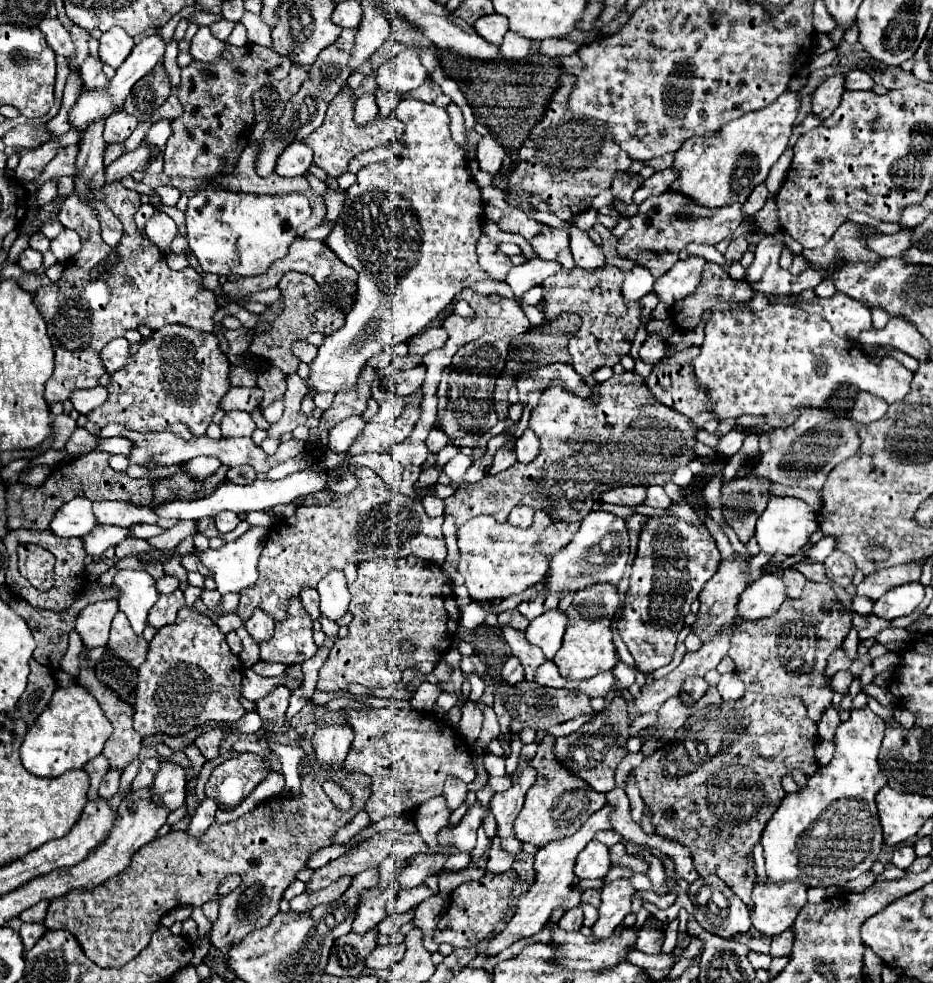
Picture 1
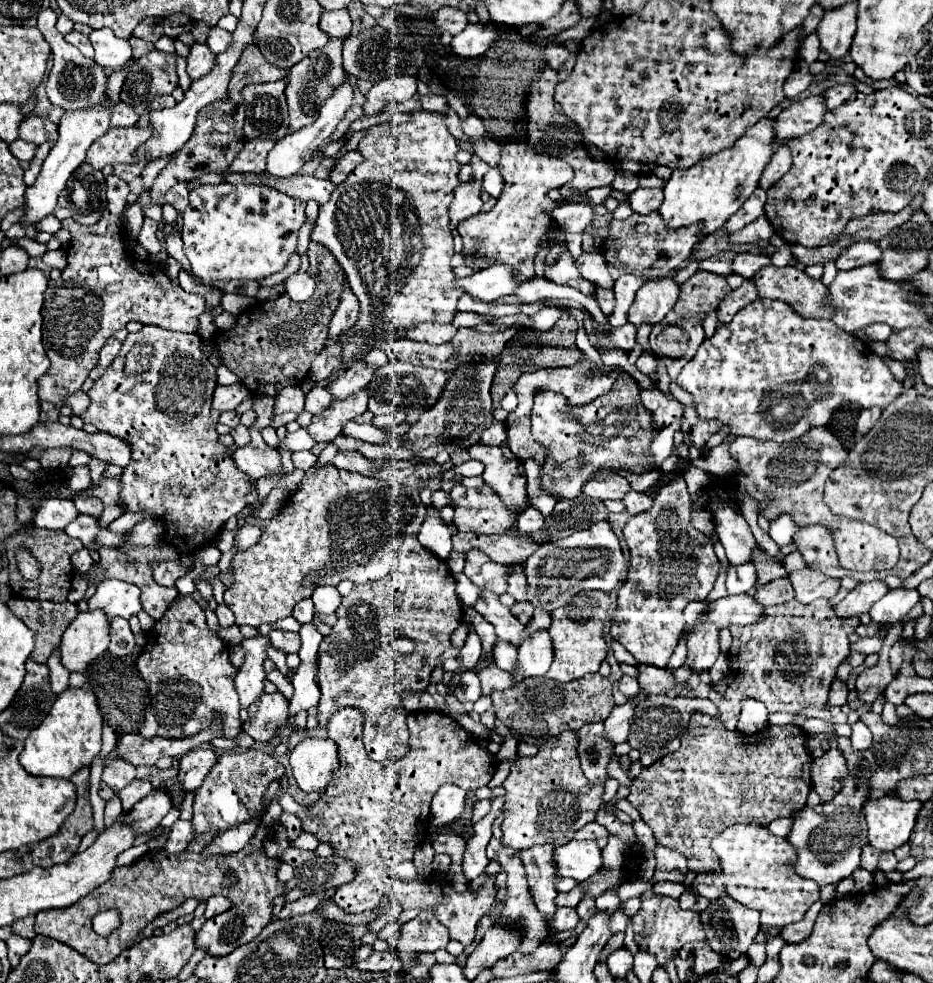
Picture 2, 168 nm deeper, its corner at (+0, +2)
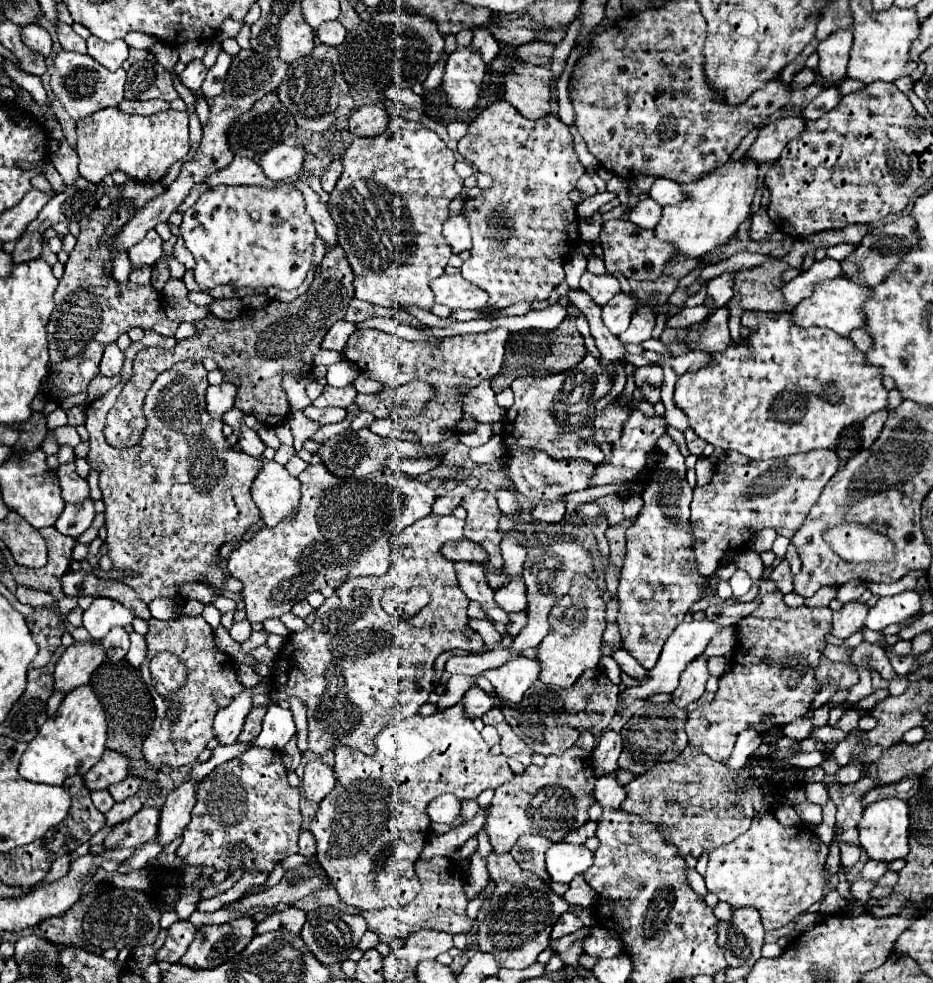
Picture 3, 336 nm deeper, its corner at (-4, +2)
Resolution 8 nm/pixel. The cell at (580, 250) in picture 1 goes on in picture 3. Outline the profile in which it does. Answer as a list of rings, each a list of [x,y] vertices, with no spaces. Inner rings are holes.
[[[584,272],[580,280],[580,288],[590,294],[592,302],[596,302],[598,306],[604,306],[608,300],[612,300],[620,292],[620,282],[610,274],[594,276],[590,272]]]

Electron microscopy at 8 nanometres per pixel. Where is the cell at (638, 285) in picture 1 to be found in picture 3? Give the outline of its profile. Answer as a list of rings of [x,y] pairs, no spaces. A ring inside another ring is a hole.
[[[618,294],[602,308],[602,320],[614,336],[620,336],[628,328],[632,306],[634,306],[634,300],[630,296]]]

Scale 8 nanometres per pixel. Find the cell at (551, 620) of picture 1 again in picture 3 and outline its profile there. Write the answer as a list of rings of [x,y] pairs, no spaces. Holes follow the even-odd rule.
[[[520,656],[518,660],[510,660],[500,668],[482,672],[494,686],[496,696],[502,702],[518,704],[524,698],[524,692],[538,678],[538,662]]]

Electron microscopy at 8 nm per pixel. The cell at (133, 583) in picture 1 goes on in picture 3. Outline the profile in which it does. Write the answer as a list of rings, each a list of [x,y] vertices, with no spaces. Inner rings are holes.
[[[94,598],[88,610],[84,610],[82,616],[82,626],[90,632],[94,640],[100,640],[110,632],[114,626],[126,626],[132,624],[136,616],[130,614],[128,608],[118,604],[116,600],[106,600],[106,598]]]

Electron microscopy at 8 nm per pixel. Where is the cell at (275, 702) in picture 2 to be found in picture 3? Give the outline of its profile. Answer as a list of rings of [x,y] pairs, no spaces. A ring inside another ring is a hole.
[[[252,708],[252,710],[250,710],[250,714],[246,716],[246,722],[244,722],[244,726],[242,726],[242,732],[240,732],[240,736],[238,736],[238,742],[248,744],[248,742],[256,740],[256,736],[258,736],[260,730],[262,730],[264,714],[266,714],[266,708]]]

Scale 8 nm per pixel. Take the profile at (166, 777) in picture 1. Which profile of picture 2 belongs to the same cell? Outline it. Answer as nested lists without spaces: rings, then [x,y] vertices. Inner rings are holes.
[[[154,788],[144,800],[140,800],[132,812],[126,816],[126,822],[134,826],[138,834],[146,834],[160,824],[160,820],[172,810],[172,798],[168,790]]]

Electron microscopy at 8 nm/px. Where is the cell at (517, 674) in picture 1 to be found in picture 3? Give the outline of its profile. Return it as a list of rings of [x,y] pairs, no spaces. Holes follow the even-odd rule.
[[[478,686],[466,690],[464,694],[464,714],[468,718],[480,718],[494,706],[494,700]]]

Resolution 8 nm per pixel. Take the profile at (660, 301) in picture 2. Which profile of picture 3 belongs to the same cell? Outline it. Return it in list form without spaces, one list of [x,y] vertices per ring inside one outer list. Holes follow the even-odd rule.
[[[652,296],[650,302],[642,304],[640,306],[640,312],[636,312],[632,316],[632,322],[630,322],[630,328],[626,332],[622,332],[620,342],[622,344],[642,344],[644,340],[652,338],[652,328],[654,328],[654,320],[656,320],[656,314],[650,310],[650,304],[658,304],[658,296]]]

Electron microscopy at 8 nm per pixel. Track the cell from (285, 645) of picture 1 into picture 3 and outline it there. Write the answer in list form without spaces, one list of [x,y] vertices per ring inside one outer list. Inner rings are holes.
[[[278,618],[266,620],[266,622],[264,622],[264,630],[266,630],[266,632],[272,632],[272,634],[280,634],[282,638],[288,638],[288,634],[290,634],[290,630],[288,630]]]

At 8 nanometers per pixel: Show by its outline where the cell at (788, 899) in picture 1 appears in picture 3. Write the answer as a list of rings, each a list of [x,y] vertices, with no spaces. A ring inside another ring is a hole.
[[[756,812],[752,818],[752,826],[748,832],[740,834],[730,844],[716,848],[710,852],[708,868],[706,868],[706,886],[708,892],[714,892],[720,900],[728,902],[732,908],[756,908],[762,916],[764,930],[778,930],[808,912],[812,904],[816,904],[826,888],[826,876],[822,872],[824,862],[828,858],[828,844],[824,844],[814,830],[806,826],[782,826],[772,812]]]

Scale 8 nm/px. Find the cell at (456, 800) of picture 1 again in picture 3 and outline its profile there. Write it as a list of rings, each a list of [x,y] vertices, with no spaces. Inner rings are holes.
[[[442,794],[434,798],[426,808],[426,816],[432,822],[442,822],[442,824],[452,824],[452,820],[458,814],[460,814],[460,802],[456,800],[456,796],[450,794]]]

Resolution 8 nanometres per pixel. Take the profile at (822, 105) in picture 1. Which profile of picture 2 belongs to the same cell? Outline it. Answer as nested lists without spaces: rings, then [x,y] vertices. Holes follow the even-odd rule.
[[[822,94],[796,100],[790,108],[786,108],[778,116],[778,122],[774,126],[776,140],[790,140],[806,132],[812,132],[822,124],[824,114],[826,114],[826,98]]]

